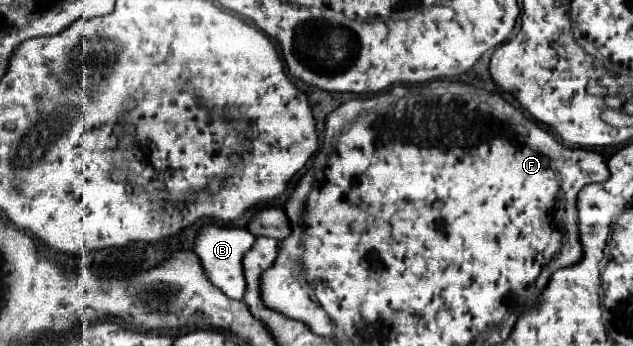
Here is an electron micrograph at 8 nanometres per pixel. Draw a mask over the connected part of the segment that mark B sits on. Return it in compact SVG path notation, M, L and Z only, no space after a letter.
M205 226L197 240L195 240L195 254L199 256L205 272L209 274L209 280L221 288L229 298L235 300L243 300L245 290L247 290L247 282L245 282L245 274L243 274L243 256L253 248L255 244L255 236L249 234L243 228L219 228L219 226Z

